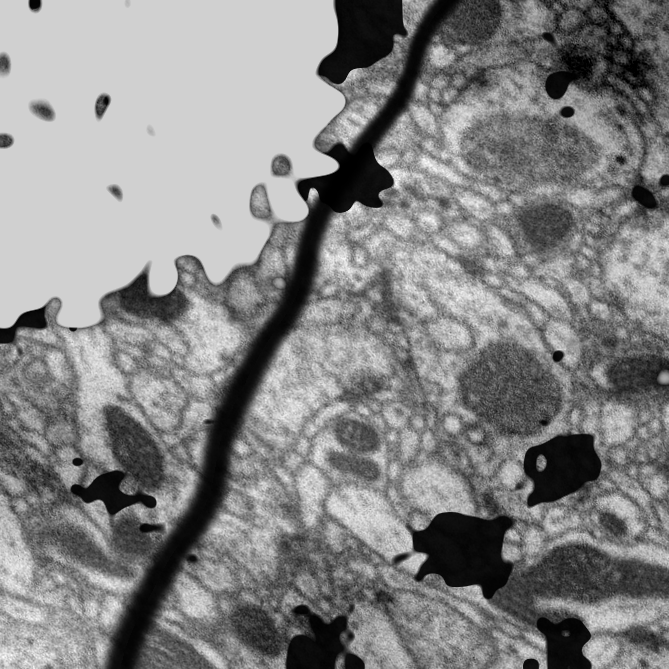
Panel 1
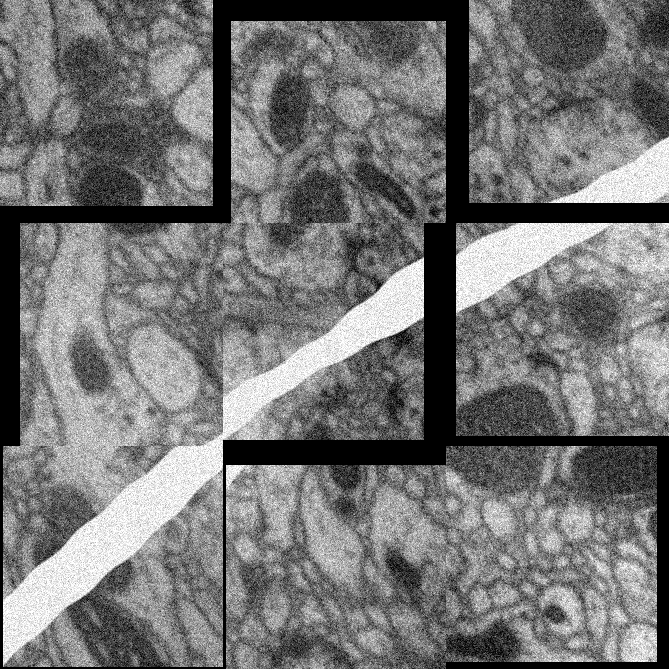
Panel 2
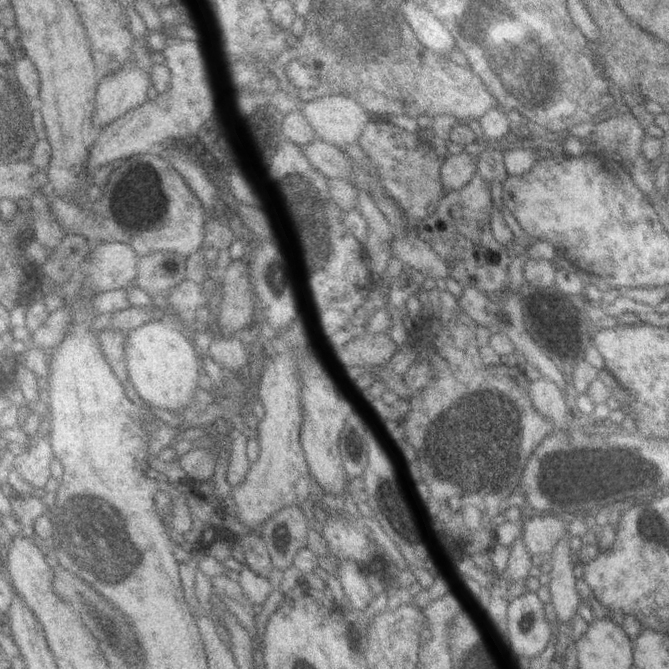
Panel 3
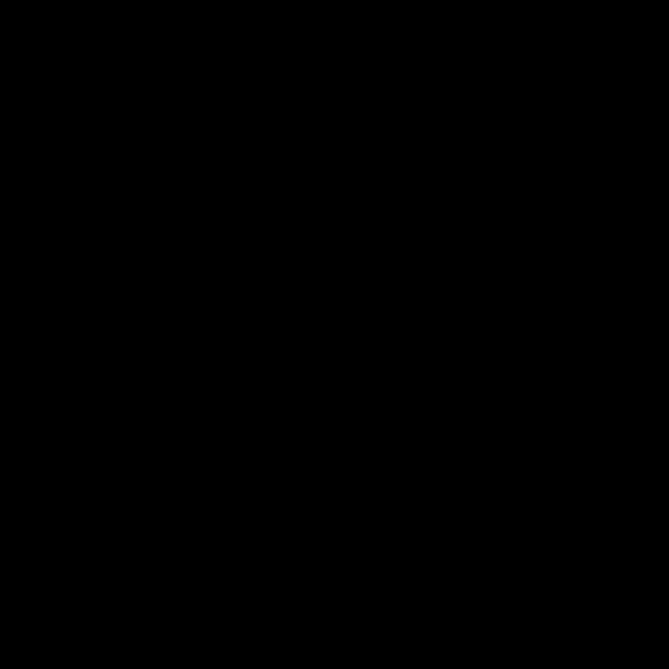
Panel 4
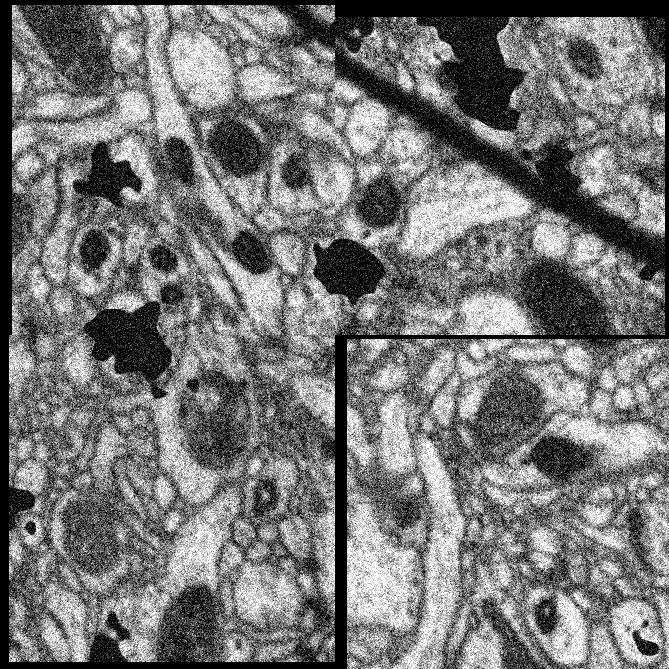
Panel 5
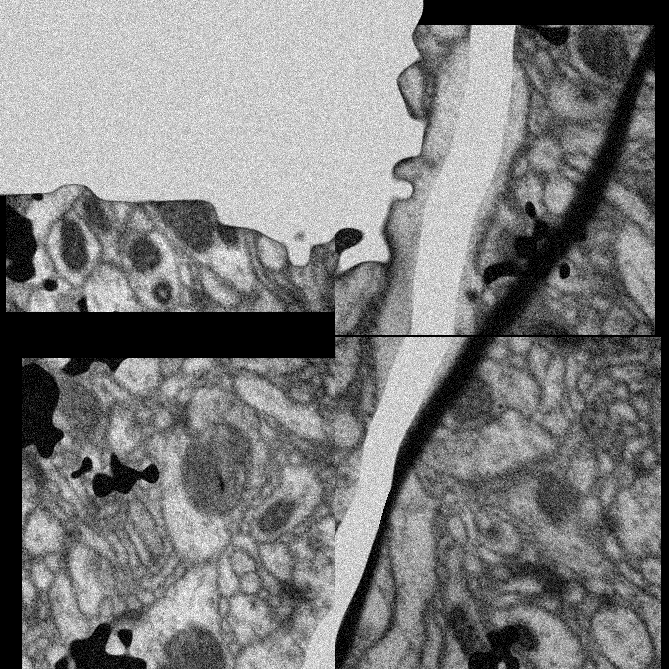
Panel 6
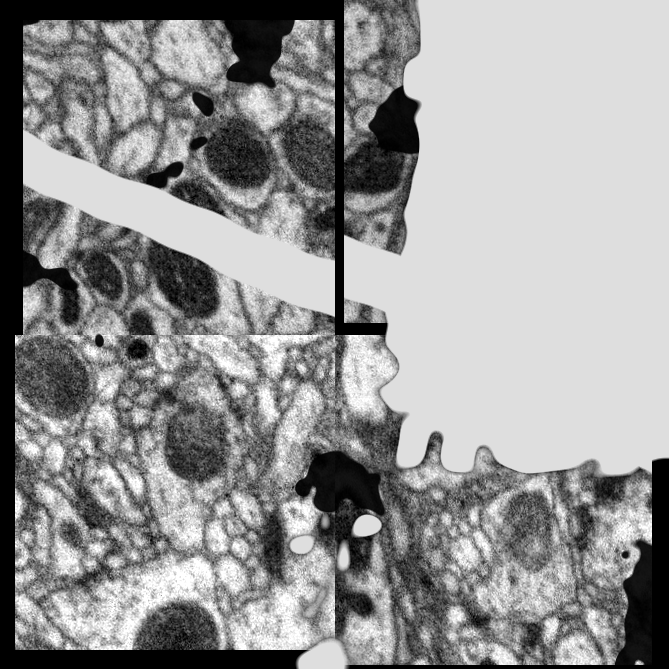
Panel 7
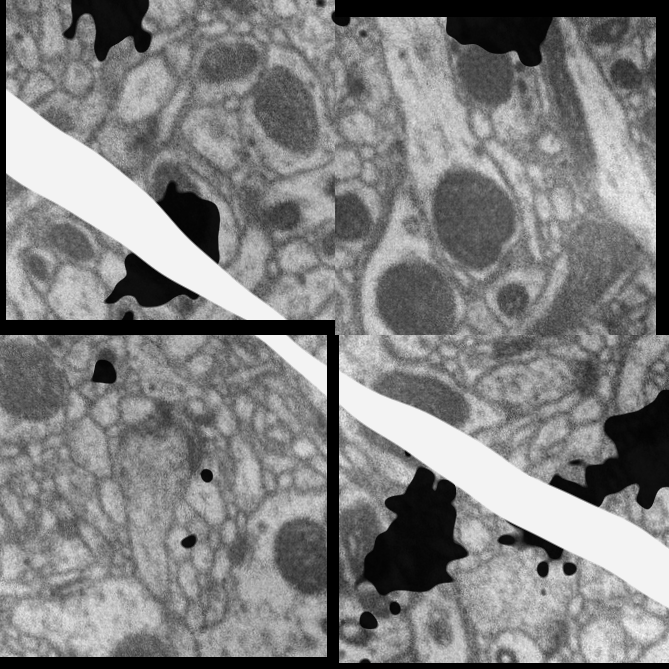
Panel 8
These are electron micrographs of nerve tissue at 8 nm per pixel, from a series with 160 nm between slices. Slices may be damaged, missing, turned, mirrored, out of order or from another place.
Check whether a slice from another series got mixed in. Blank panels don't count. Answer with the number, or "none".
none

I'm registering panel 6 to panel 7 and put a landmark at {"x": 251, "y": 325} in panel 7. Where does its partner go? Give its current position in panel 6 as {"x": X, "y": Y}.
{"x": 240, "y": 264}

